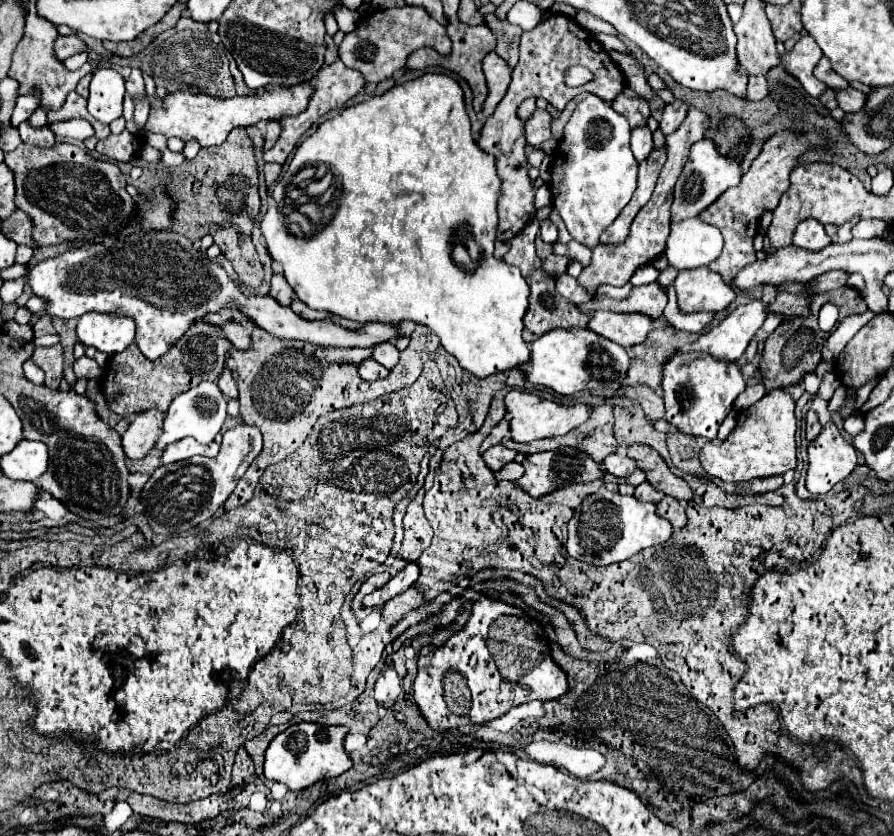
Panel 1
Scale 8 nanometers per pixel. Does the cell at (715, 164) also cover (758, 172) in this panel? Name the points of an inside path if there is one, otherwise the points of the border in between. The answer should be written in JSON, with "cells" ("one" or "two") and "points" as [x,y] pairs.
{"cells":"two","points":[[698,216],[711,203],[716,202],[725,191],[737,186],[744,175]]}

